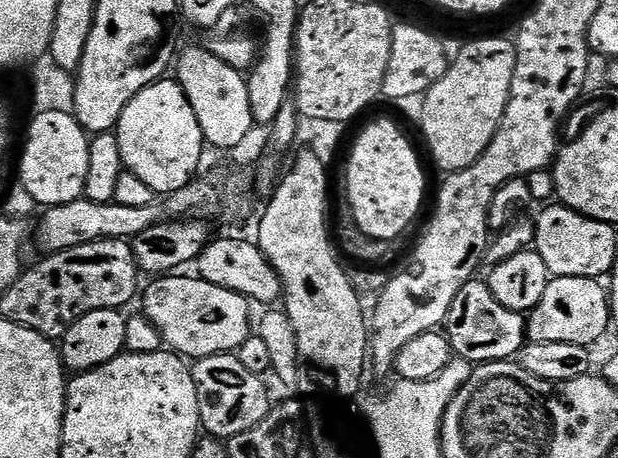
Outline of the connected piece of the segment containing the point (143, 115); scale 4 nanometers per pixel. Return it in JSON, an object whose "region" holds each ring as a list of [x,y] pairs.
{"region":[[[175,80],[152,82],[143,88],[139,96],[123,108],[115,133],[124,169],[135,172],[135,176],[144,180],[157,196],[174,194],[194,181],[201,153],[207,150],[199,120],[195,120],[195,112],[183,88]]]}

